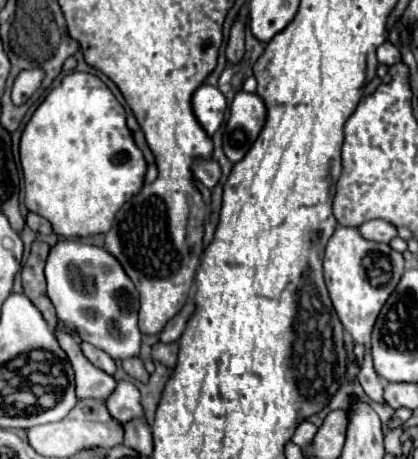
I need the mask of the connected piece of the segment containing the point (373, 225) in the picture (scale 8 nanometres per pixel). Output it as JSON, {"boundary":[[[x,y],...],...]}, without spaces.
{"boundary":[[[369,220],[359,226],[361,234],[373,242],[391,242],[397,236],[397,228],[387,220]]]}

